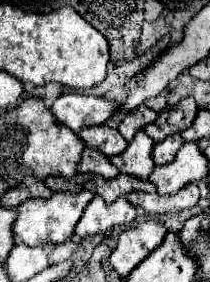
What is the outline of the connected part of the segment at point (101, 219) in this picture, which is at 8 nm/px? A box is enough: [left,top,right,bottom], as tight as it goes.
[75,197,135,237]

